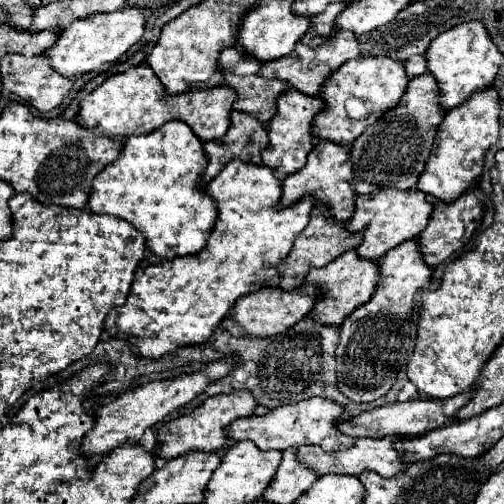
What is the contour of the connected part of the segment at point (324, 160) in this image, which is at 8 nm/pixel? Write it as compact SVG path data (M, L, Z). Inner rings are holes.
M321 140L315 144L311 154L307 156L307 164L281 182L283 194L279 200L279 208L287 208L287 206L299 202L301 196L303 198L313 196L315 202L321 202L329 208L335 222L339 222L339 224L347 222L353 216L353 208L355 208L355 192L349 186L351 174L353 174L353 168L349 164L349 148Z

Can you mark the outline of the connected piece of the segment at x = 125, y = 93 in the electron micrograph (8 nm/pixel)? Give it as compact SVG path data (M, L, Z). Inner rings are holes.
M139 64L129 68L127 72L109 76L99 88L87 94L81 100L81 108L75 122L97 136L129 138L137 134L147 134L149 130L155 130L169 120L181 120L193 130L193 134L197 134L197 138L207 142L225 136L229 128L233 100L233 90L225 86L217 86L211 90L191 90L171 96L165 92L153 70L147 64Z

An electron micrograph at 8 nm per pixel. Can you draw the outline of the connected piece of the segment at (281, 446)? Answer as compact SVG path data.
M313 398L313 400L303 400L297 404L289 404L289 406L281 406L275 410L269 410L267 414L261 416L247 416L247 418L239 418L233 424L229 424L229 428L225 428L227 438L231 440L251 440L253 444L257 444L259 450L287 450L287 448L297 448L301 444L315 444L321 446L325 452L337 452L337 450L345 450L349 446L353 446L353 440L341 432L337 432L335 420L343 414L341 406L331 402L331 400L321 400L321 398Z

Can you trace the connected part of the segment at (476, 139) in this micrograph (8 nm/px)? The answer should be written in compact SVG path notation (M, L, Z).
M487 88L485 92L475 92L469 100L465 100L463 104L459 104L457 108L449 110L443 118L443 122L437 128L437 138L431 150L431 156L425 164L425 170L419 174L417 180L417 190L421 190L423 194L433 194L439 200L457 200L457 196L461 196L465 190L471 188L471 184L481 176L483 172L483 156L489 150L489 146L493 146L497 142L497 134L499 134L499 96L497 92L493 92L493 88Z

